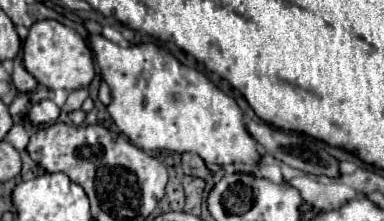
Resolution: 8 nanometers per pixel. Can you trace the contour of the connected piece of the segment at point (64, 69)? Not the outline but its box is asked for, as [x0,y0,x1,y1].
[22,20,96,90]

